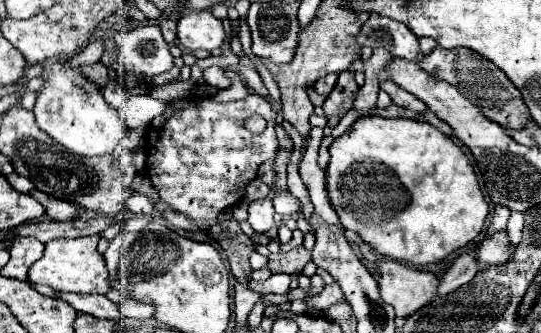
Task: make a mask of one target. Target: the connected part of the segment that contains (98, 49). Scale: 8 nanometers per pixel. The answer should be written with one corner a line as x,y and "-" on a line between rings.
95,37
93,43
89,47
85,47
77,57
69,59
67,65
93,65
93,63
99,63
101,61
101,55
105,51
105,45
103,45
103,39

